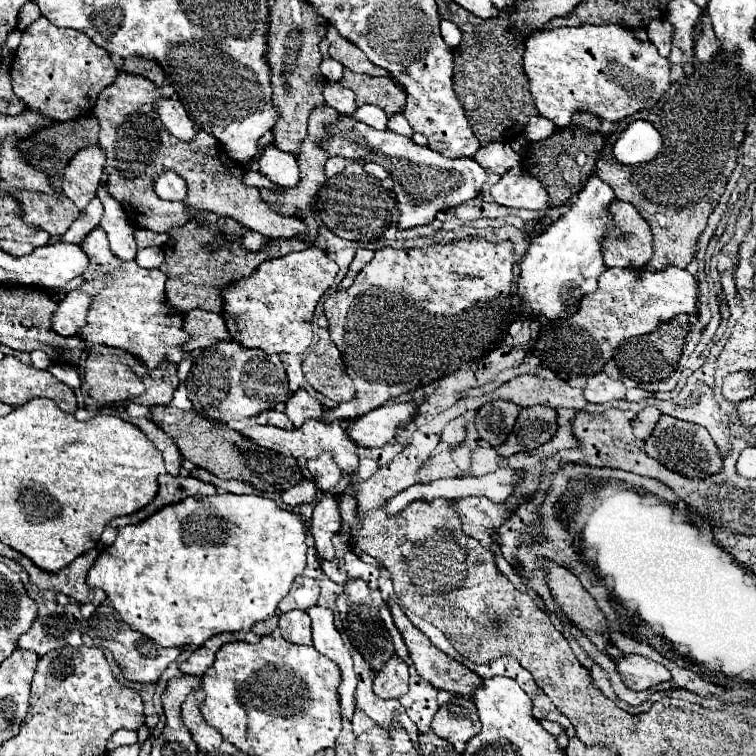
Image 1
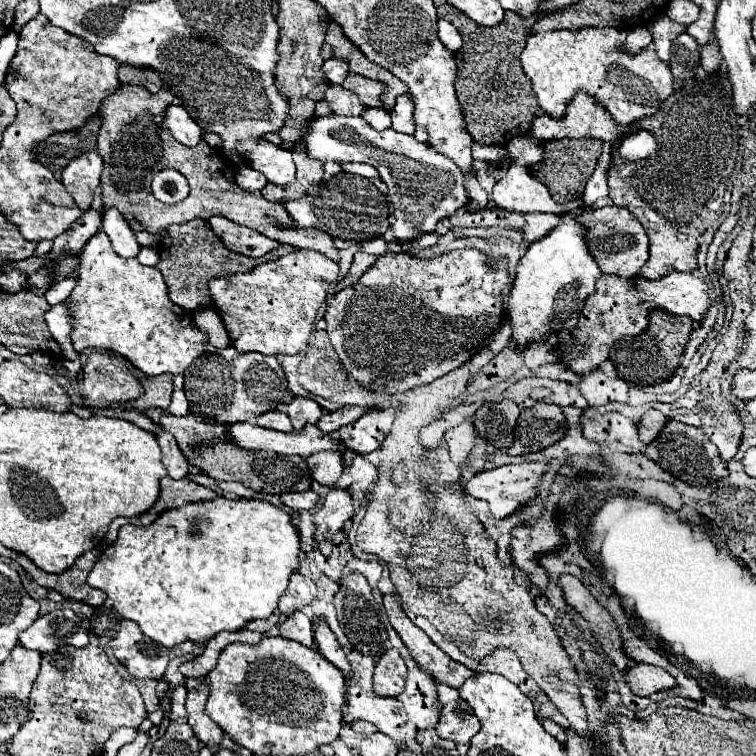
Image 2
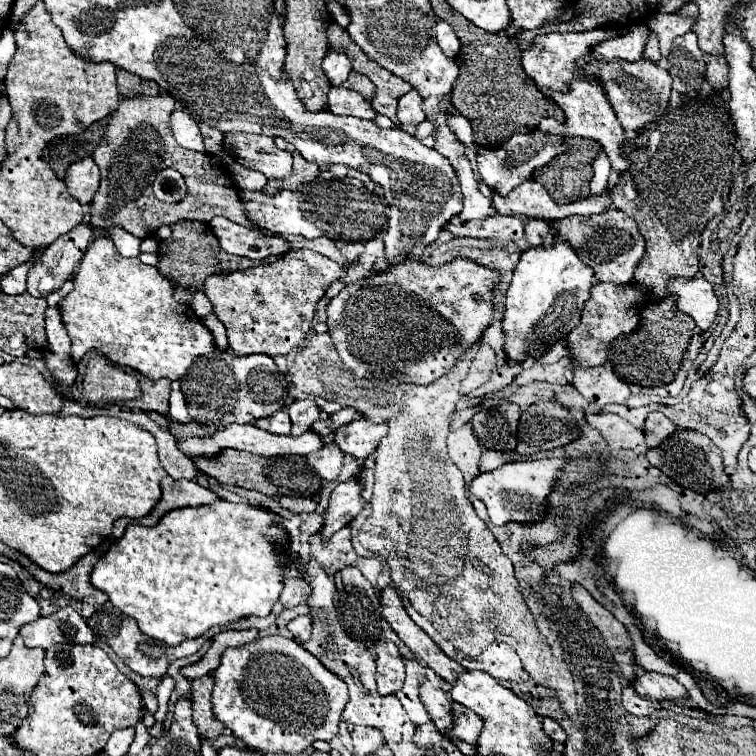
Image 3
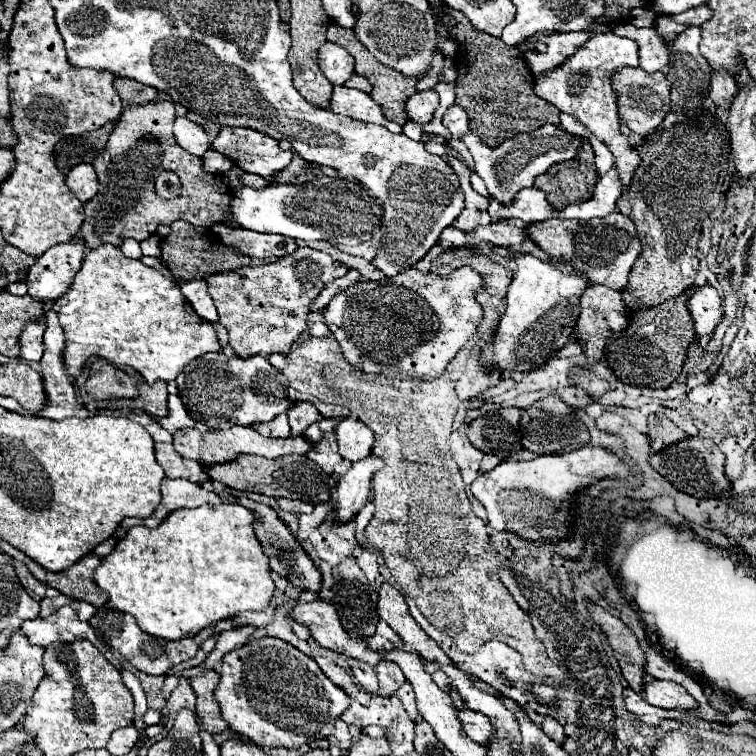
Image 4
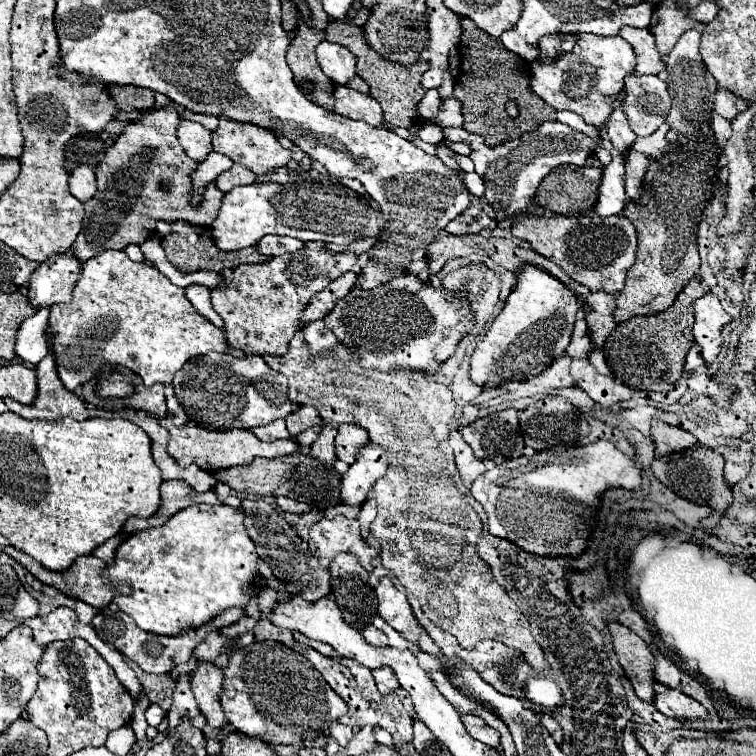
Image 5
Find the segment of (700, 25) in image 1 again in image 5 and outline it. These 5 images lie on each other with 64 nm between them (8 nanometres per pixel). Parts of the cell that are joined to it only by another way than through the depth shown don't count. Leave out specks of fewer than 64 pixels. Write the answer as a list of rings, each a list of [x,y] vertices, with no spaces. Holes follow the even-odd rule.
[[[716,88],[716,92],[714,92],[714,110],[728,120],[732,120],[732,116],[736,116],[736,112],[742,112],[744,104],[746,102],[740,96],[736,96],[734,92],[730,92],[726,88]]]

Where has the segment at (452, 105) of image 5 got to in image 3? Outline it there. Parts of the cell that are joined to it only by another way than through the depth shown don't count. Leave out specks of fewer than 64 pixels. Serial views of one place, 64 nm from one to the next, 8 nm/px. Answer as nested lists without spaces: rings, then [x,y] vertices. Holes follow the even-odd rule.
[[[458,110],[452,112],[450,124],[452,124],[452,132],[456,132],[456,136],[460,136],[462,144],[466,144],[468,148],[472,148],[472,152],[478,154],[478,146],[476,146],[476,142],[474,142],[474,138],[472,138],[472,128],[470,128],[468,120],[466,120]]]

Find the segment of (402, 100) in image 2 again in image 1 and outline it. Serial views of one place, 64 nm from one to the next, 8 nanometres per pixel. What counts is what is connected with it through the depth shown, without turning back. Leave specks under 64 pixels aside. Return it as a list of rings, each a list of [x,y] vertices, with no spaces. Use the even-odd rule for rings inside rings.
[[[402,112],[390,118],[390,122],[388,122],[388,130],[398,132],[398,134],[402,134],[402,136],[412,136],[412,128],[406,124],[406,118],[402,116]]]

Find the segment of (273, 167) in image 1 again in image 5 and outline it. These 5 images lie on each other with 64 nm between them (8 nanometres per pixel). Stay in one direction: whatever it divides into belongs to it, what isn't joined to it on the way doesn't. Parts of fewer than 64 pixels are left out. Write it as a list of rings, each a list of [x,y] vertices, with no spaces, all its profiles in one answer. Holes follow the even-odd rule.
[[[220,120],[218,130],[212,134],[212,146],[216,152],[228,156],[240,166],[246,166],[256,176],[276,172],[278,168],[286,166],[292,160],[292,152],[284,150],[272,132],[268,132],[266,128],[256,128],[254,124],[236,124],[232,120]]]

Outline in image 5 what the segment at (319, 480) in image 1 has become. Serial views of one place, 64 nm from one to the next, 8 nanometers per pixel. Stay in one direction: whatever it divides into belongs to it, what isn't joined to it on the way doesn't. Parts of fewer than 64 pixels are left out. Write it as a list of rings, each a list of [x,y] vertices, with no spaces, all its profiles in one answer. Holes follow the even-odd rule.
[[[326,424],[318,440],[310,446],[310,456],[316,458],[320,464],[334,464],[338,460],[334,452],[334,438],[336,438],[336,428],[332,424]]]

